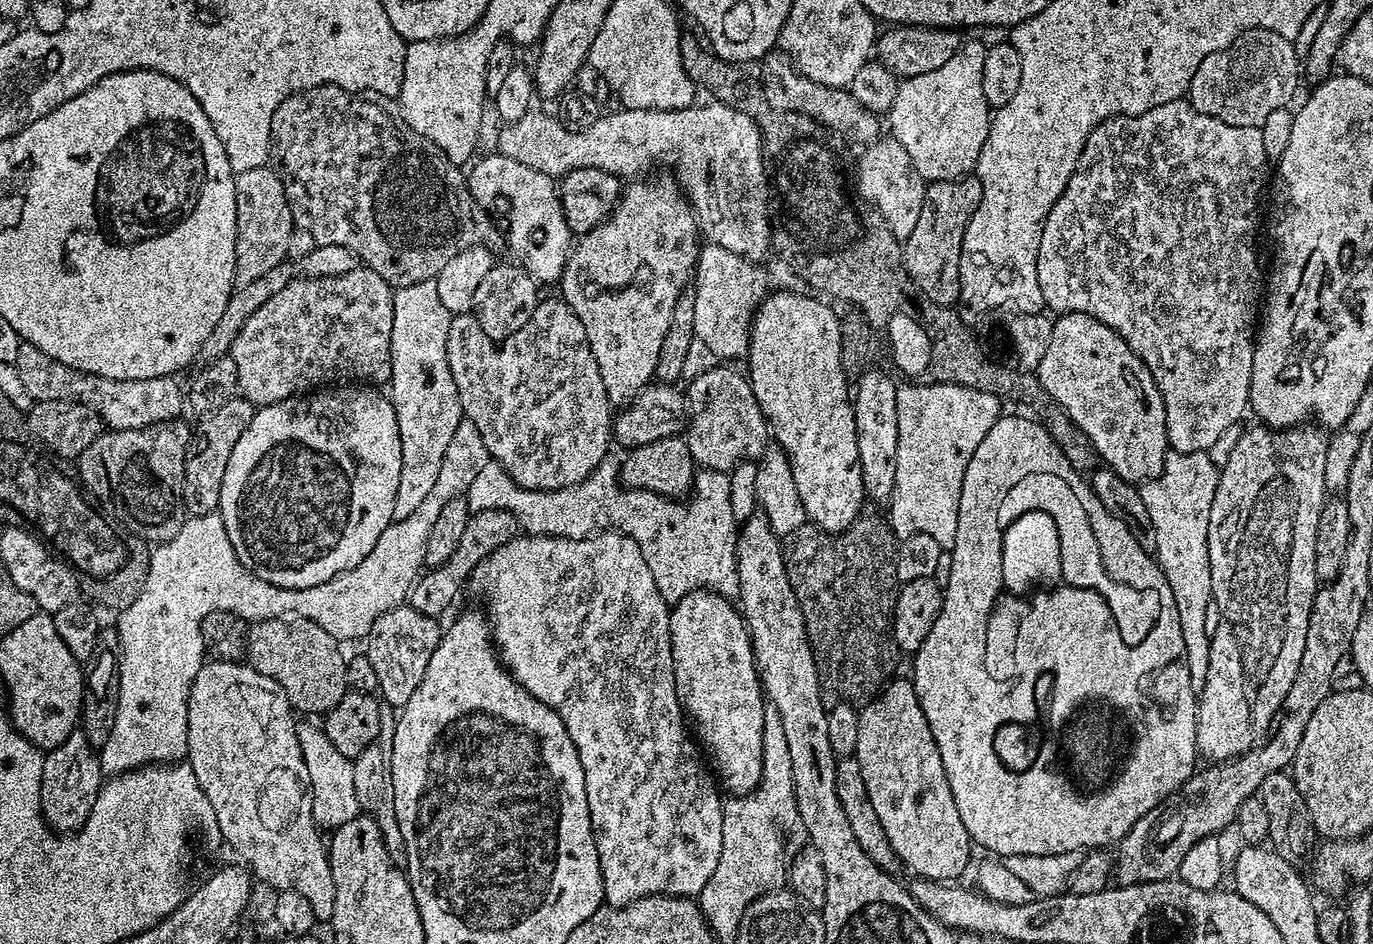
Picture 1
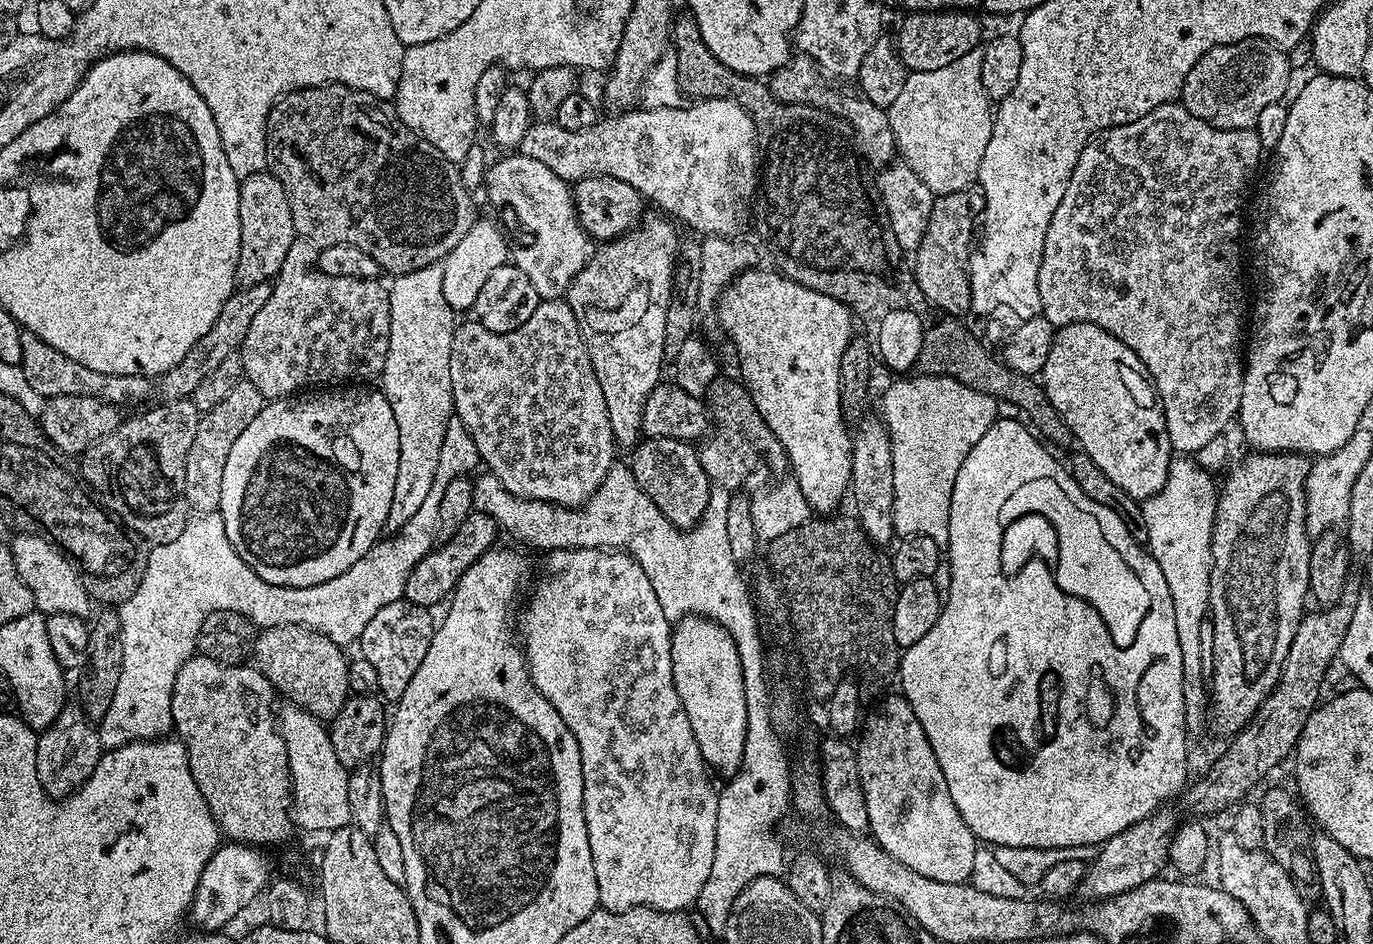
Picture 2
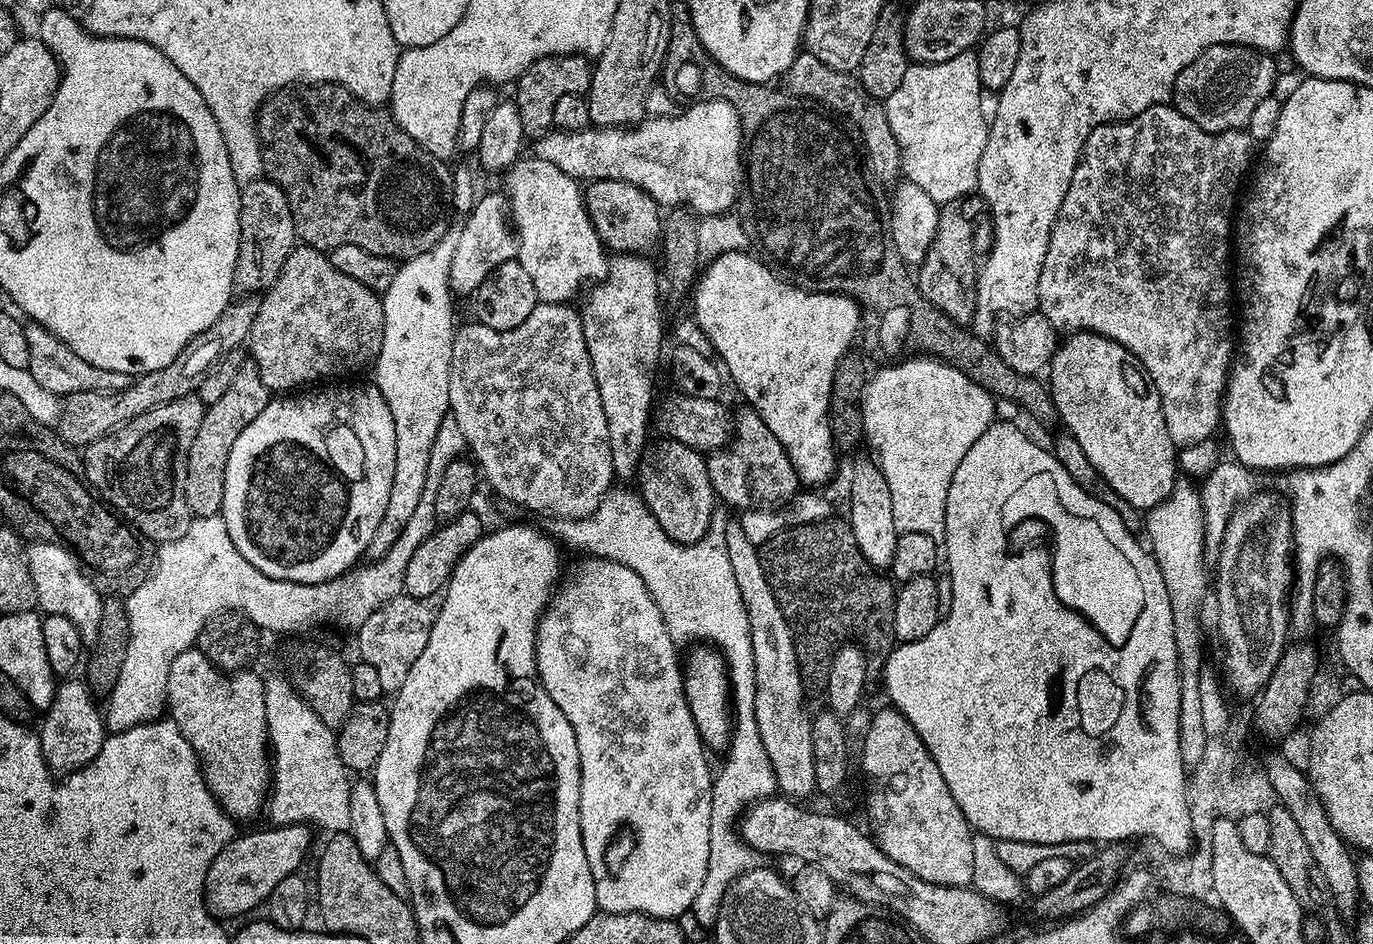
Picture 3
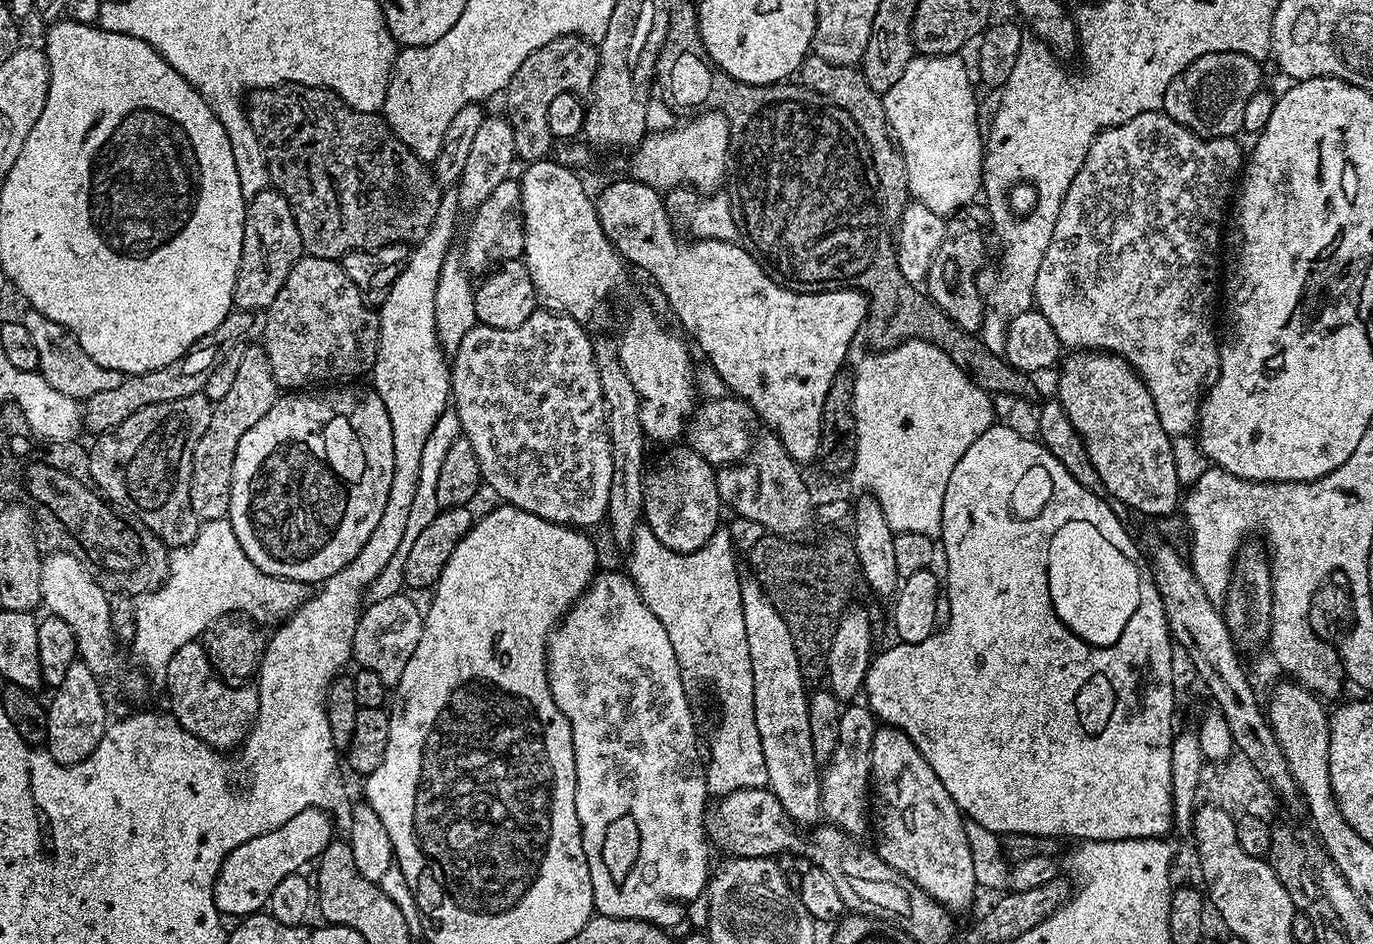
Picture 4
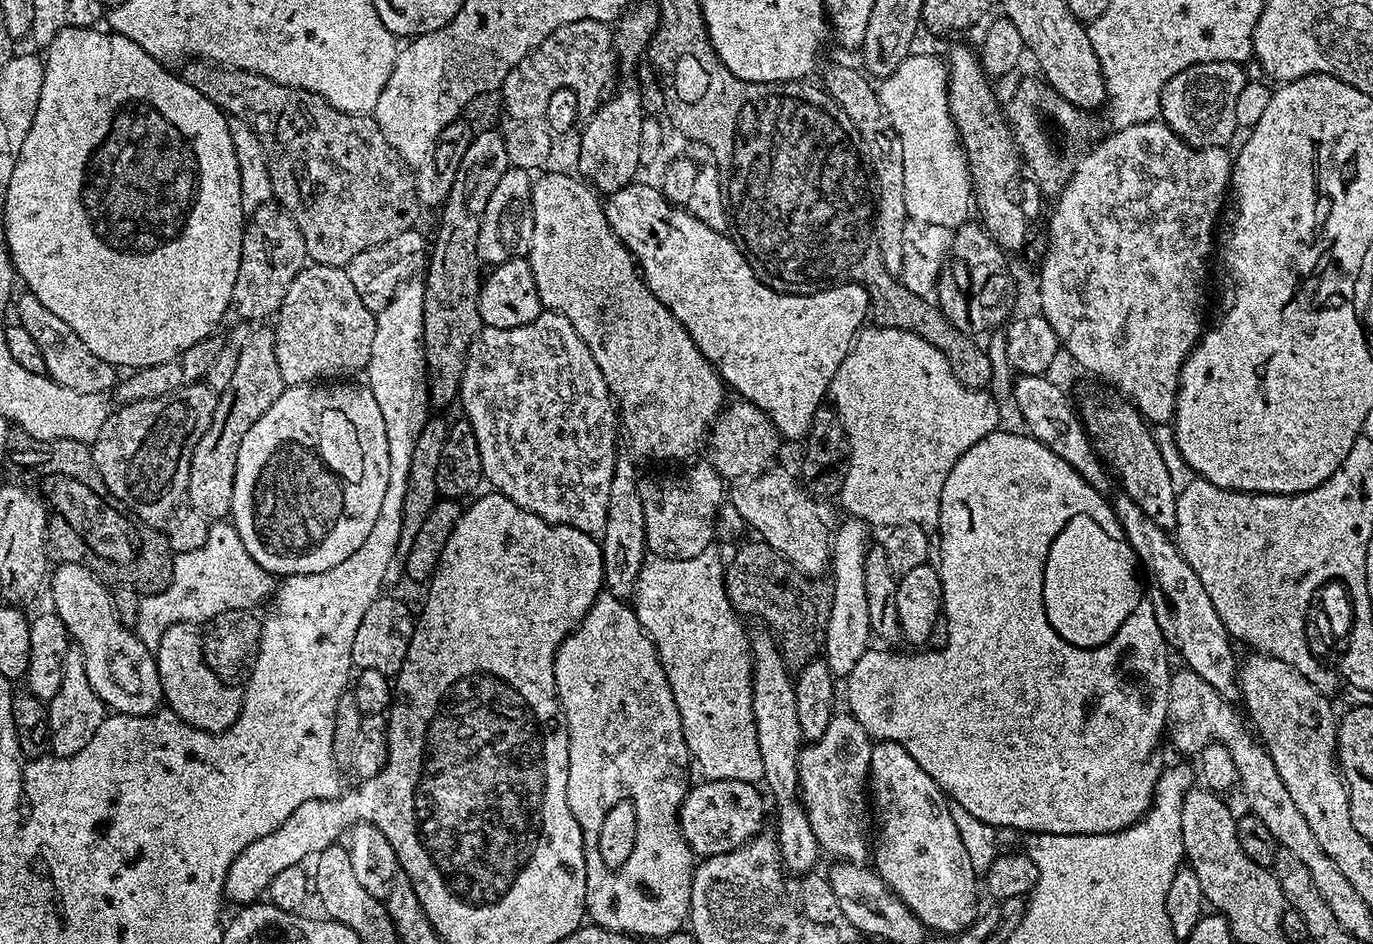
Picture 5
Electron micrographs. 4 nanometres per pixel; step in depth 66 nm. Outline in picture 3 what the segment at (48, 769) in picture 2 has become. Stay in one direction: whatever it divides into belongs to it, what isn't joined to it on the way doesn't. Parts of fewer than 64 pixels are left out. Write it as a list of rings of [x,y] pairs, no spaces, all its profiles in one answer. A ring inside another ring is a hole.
[[[68,678],[57,687],[52,705],[43,715],[44,726],[38,730],[38,746],[44,755],[45,765],[53,773],[67,774],[79,772],[98,754],[104,745],[106,720],[96,709],[93,693],[83,679]],[[65,683],[65,684],[64,684]],[[60,772],[60,773],[59,773]]]

